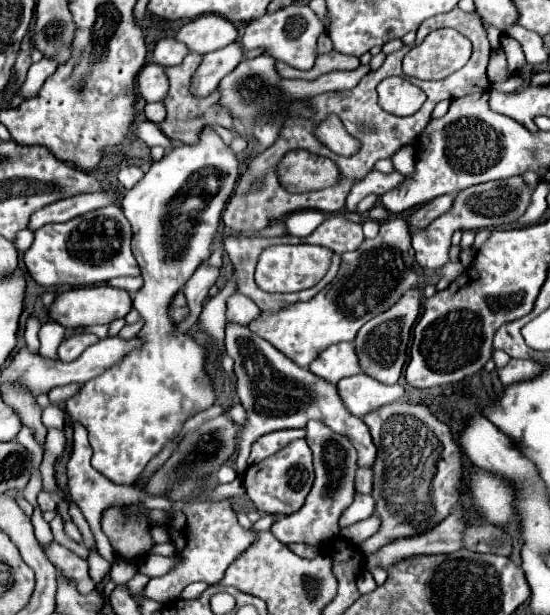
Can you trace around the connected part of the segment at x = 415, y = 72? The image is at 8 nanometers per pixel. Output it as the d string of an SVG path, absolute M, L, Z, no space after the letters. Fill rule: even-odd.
M451 28L433 30L419 46L413 46L402 61L405 76L441 80L459 70L471 56L471 43Z

